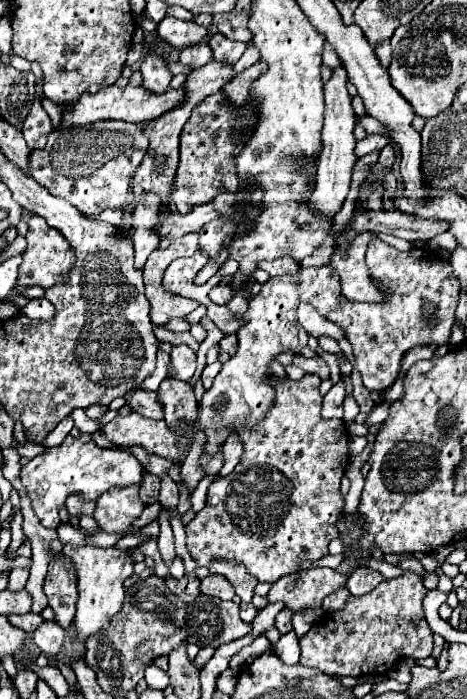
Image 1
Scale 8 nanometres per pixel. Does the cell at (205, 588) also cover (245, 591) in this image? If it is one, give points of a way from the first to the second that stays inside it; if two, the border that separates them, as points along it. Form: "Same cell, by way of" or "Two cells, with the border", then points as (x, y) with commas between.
Two cells, with the border (211, 573), (221, 574), (222, 576), (224, 576), (224, 578), (227, 578), (230, 581), (230, 584), (232, 584), (232, 586), (234, 587), (235, 594)

